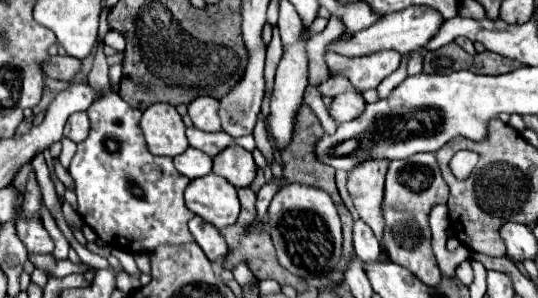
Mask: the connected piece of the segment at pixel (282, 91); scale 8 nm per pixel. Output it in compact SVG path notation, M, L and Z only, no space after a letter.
M304 42L296 46L284 46L282 60L276 70L274 94L270 100L270 132L274 136L276 148L284 148L292 136L292 124L296 110L302 104L306 90L306 50Z

